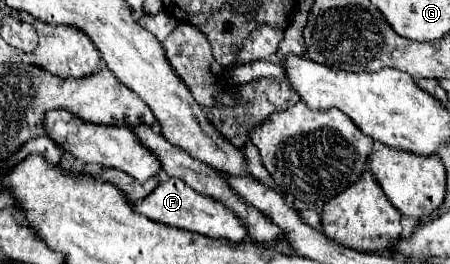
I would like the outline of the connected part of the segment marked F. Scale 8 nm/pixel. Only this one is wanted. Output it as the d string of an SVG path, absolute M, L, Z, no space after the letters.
M166 179L162 181L144 201L140 201L140 205L134 205L138 213L150 217L152 221L158 223L166 223L166 225L174 225L186 231L198 231L200 235L206 237L222 237L222 239L230 239L230 241L244 241L248 237L248 231L244 227L244 221L232 211L228 209L224 203L200 195L198 191L194 191L190 185L186 185L180 179Z

